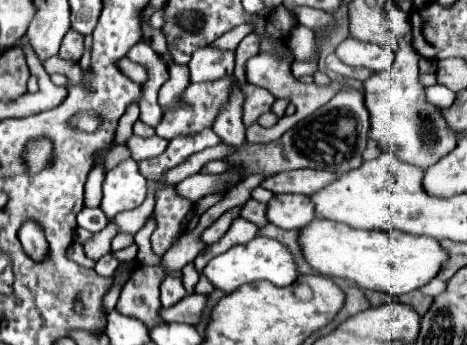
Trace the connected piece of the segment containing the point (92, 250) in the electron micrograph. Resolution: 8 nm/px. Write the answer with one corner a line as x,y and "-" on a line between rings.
110,220
104,230
92,234
92,238
84,242
86,256
98,260
98,258
102,258
104,254
108,254
108,252
110,252
110,242
112,242
112,238
114,238
116,234
118,234
118,226
114,224
114,220

